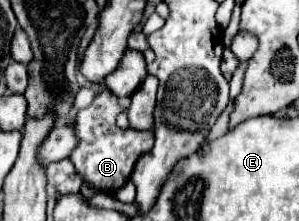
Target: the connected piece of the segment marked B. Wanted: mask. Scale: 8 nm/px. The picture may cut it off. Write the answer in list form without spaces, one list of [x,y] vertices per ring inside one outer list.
[[[111,91],[99,93],[93,103],[77,113],[75,131],[79,137],[79,145],[71,153],[71,161],[77,173],[89,185],[103,189],[107,193],[115,193],[129,179],[135,161],[153,147],[153,130],[139,131],[135,129],[119,129],[115,125],[117,113],[123,111],[117,105],[117,97]]]

